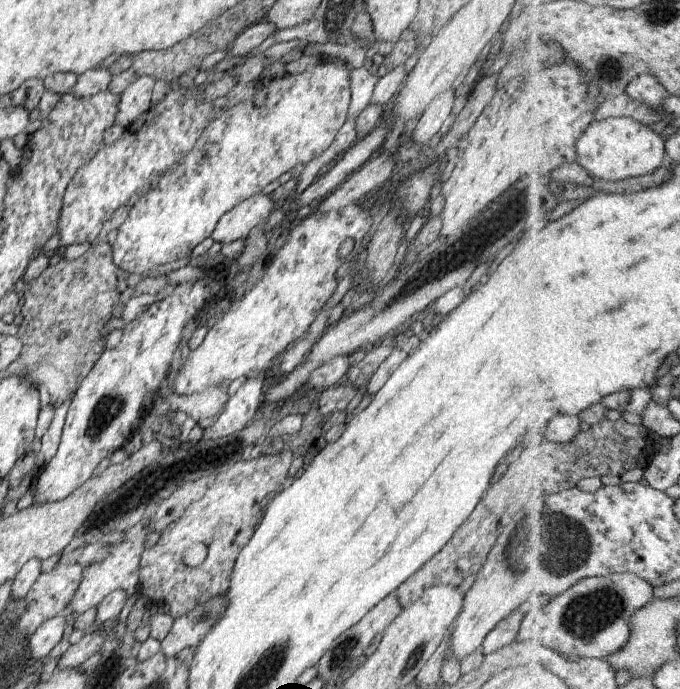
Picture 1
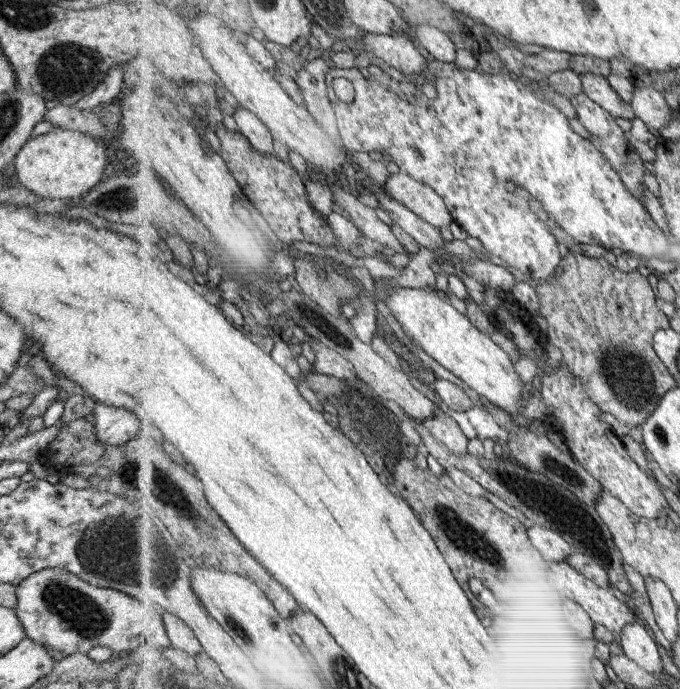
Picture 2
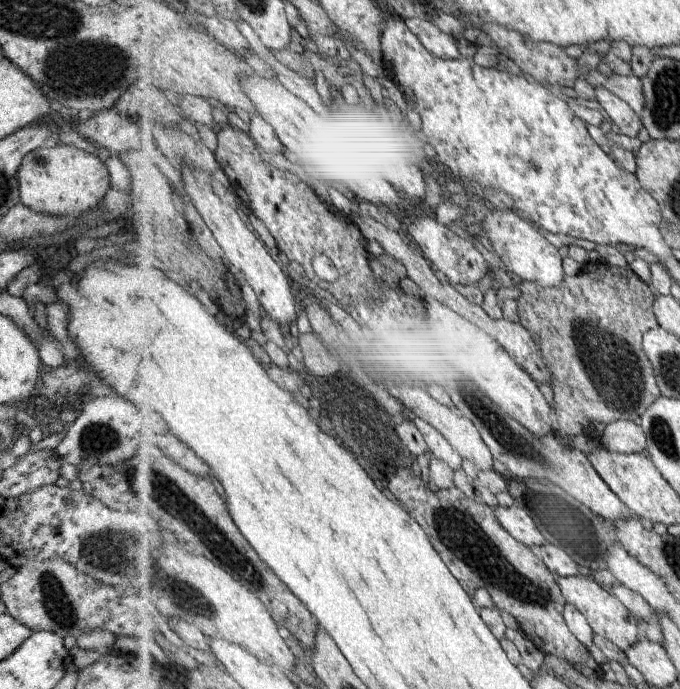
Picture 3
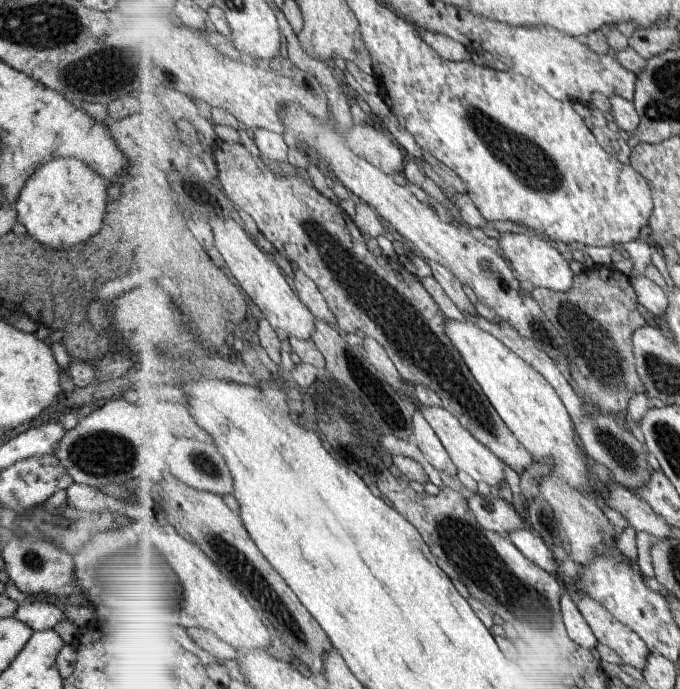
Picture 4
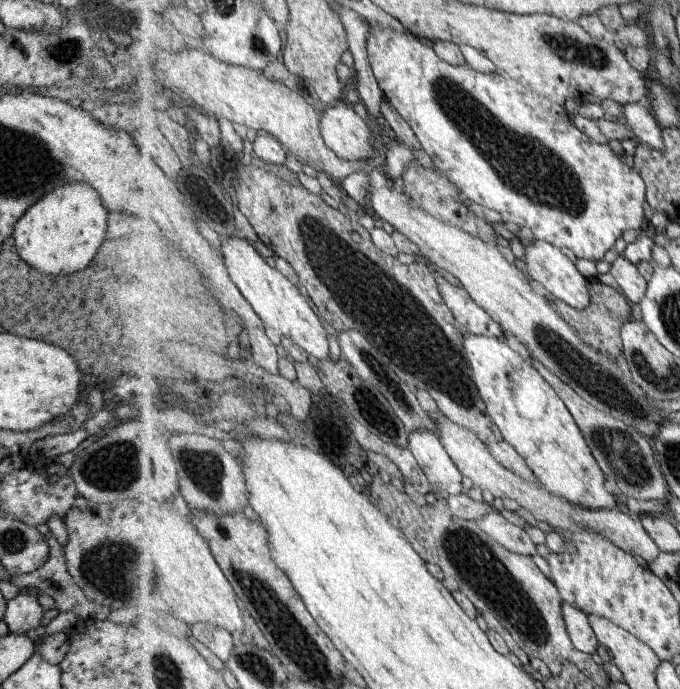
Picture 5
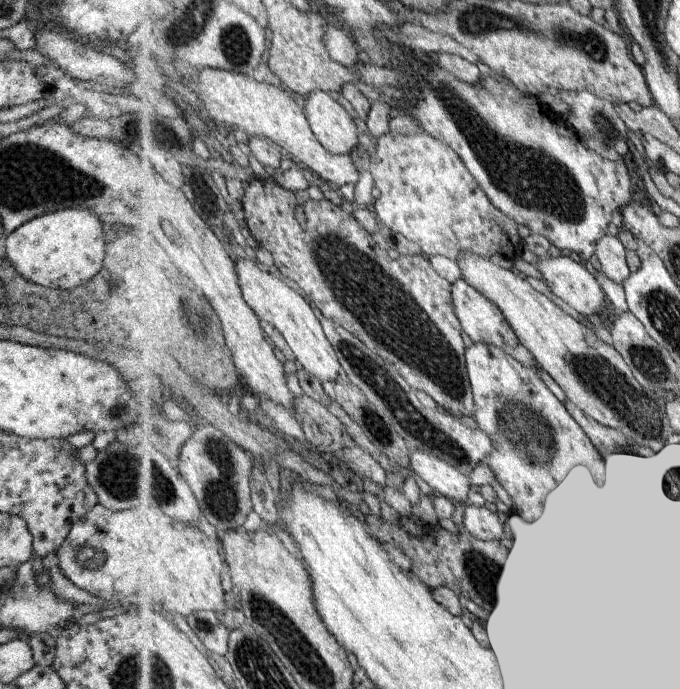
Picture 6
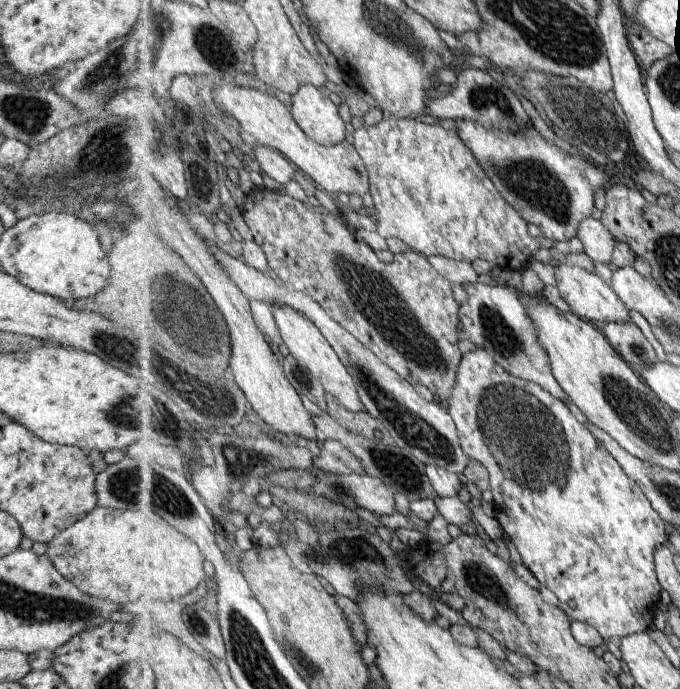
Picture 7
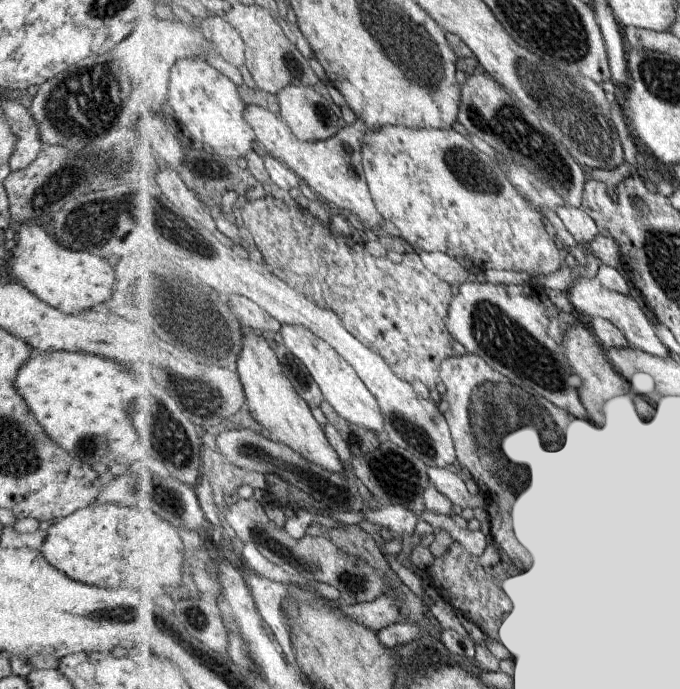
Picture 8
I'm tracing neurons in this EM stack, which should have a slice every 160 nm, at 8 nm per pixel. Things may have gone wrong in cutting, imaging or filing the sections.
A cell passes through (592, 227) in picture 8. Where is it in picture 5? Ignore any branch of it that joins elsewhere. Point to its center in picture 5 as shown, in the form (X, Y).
(634, 285)

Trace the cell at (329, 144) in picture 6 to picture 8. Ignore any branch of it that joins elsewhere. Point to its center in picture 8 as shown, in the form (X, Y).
(310, 117)

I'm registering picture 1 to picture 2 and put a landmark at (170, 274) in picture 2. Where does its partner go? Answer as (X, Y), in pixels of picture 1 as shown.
(509, 274)

